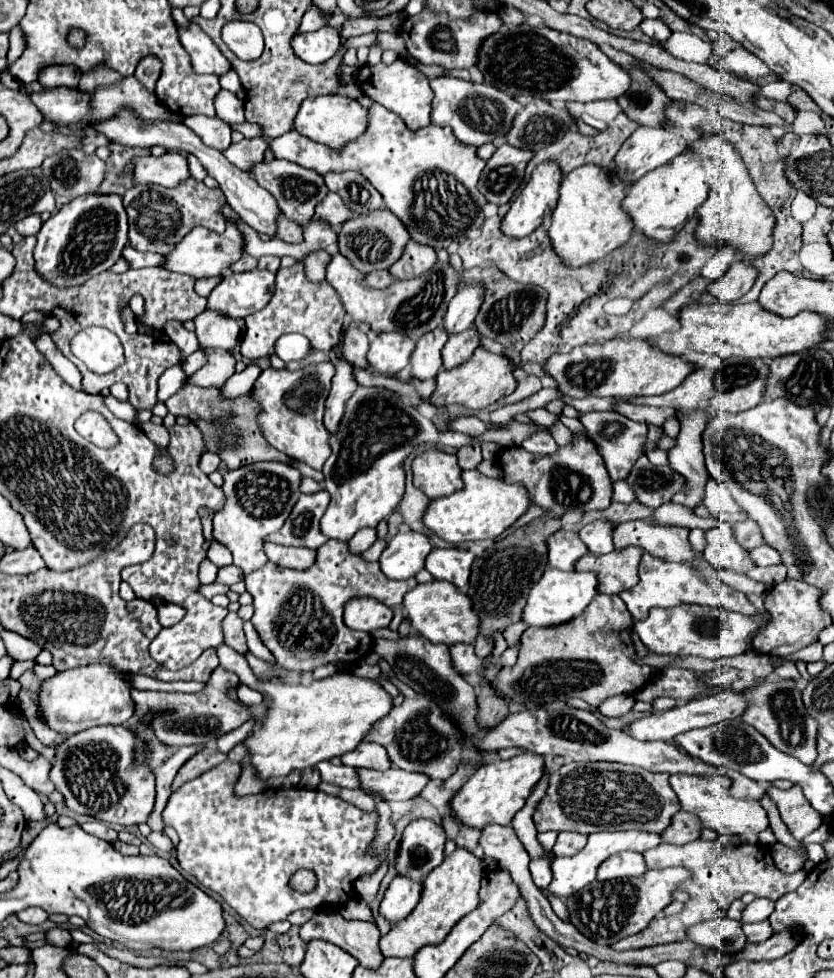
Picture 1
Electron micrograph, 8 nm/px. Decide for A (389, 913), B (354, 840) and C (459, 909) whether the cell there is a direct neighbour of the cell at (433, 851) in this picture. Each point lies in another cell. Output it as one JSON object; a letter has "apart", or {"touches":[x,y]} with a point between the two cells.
{"A":{"touches":[408,878]},"B":"apart","C":{"touches":[433,869]}}

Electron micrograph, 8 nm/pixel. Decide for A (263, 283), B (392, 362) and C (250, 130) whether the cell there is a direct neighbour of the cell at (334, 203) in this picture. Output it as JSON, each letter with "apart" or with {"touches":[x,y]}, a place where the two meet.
{"A":"apart","B":"apart","C":"apart"}

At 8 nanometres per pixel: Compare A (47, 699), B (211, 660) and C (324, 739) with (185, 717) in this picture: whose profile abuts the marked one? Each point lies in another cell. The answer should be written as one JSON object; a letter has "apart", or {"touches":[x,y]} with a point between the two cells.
{"A":{"touches":[133,702]},"B":{"touches":[212,674]},"C":{"touches":[232,671]}}

